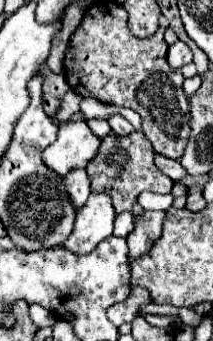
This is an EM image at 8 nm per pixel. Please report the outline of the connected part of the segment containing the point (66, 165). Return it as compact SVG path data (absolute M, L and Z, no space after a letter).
M68 122L60 126L56 142L42 152L42 162L64 178L76 168L86 168L86 162L96 154L96 146L100 146L100 138L90 132L86 122Z

